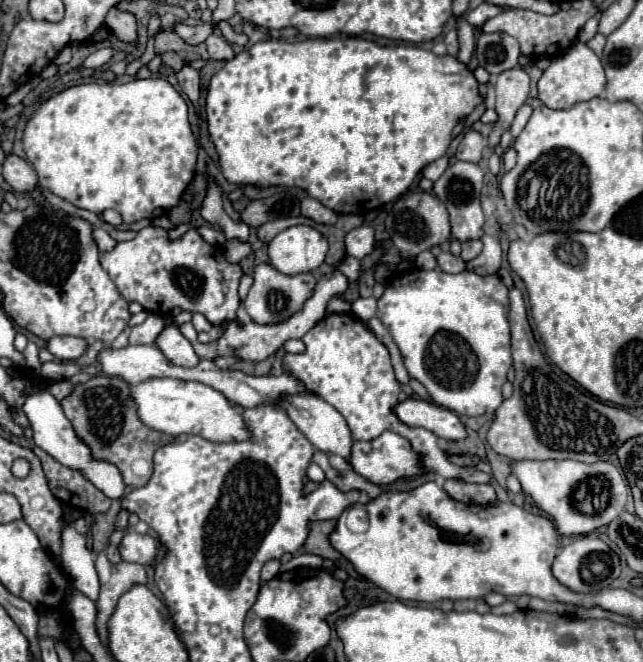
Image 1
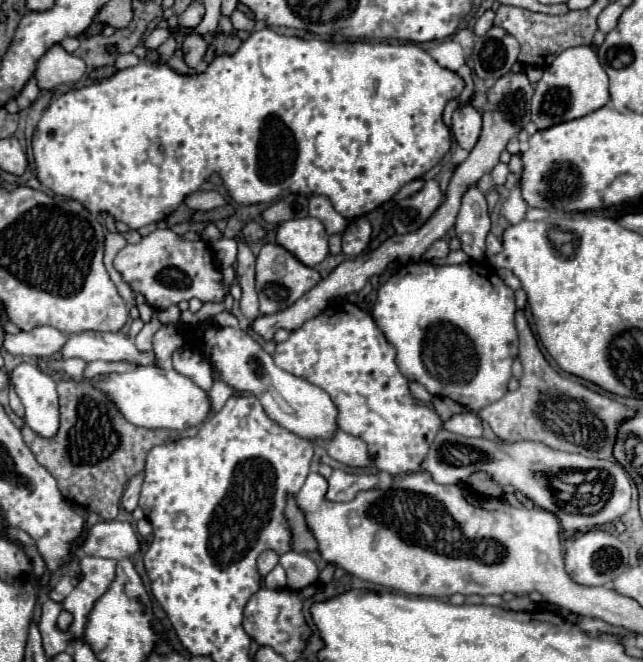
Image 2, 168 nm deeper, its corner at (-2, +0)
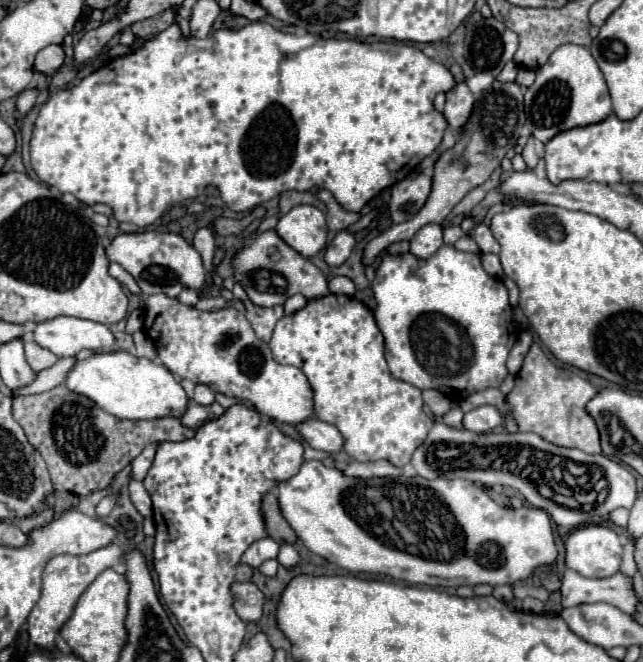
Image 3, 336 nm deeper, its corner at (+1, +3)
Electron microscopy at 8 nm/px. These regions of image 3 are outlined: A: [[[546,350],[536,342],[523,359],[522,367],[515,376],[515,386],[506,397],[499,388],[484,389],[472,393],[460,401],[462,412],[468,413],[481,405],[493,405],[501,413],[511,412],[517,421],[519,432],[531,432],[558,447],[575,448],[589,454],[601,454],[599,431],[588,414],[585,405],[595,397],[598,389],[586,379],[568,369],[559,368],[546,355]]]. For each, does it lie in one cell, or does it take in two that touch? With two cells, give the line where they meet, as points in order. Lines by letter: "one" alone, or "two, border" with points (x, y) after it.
A: one

